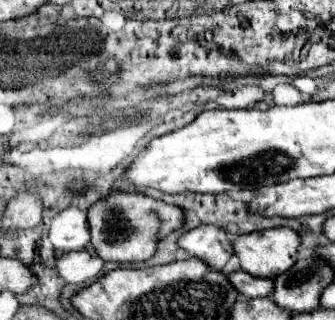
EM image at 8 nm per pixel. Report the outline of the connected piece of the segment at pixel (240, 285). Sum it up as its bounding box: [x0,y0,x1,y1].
[226,271,274,299]

